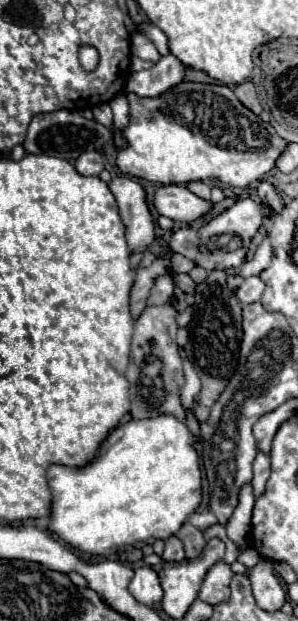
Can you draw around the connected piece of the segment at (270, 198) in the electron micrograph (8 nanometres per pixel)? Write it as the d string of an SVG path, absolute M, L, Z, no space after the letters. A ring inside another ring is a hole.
M262 180L262 182L258 184L258 190L256 190L256 192L258 192L258 196L260 196L260 200L262 200L264 204L272 206L274 212L280 212L280 210L282 210L282 200L280 200L276 188L274 188L268 180Z

